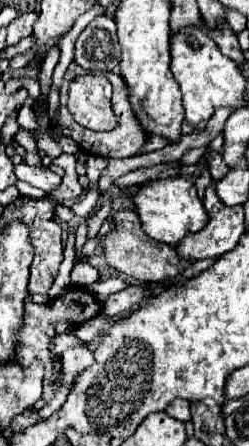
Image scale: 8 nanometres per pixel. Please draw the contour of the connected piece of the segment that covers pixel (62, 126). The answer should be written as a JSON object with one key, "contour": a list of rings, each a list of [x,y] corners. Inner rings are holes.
{"contour":[[[72,62],[68,66],[68,72],[66,72],[66,78],[64,78],[64,84],[60,88],[60,116],[58,116],[58,122],[54,126],[54,130],[58,134],[64,134],[64,136],[70,136],[74,142],[78,142],[78,146],[86,152],[86,154],[98,154],[98,156],[104,156],[104,158],[126,158],[126,156],[136,156],[142,152],[144,144],[146,144],[146,138],[148,138],[148,132],[144,132],[144,128],[140,128],[140,120],[136,120],[136,114],[132,112],[132,104],[128,104],[128,88],[124,88],[124,80],[120,74],[112,74],[112,72],[106,72],[104,76],[112,82],[114,86],[114,94],[112,94],[112,106],[114,106],[114,112],[116,112],[116,118],[118,118],[118,128],[110,130],[110,132],[92,132],[88,128],[80,128],[80,124],[74,124],[72,120],[72,114],[68,112],[68,92],[66,92],[66,86],[70,86],[72,78],[80,76],[82,74],[82,68]]]}

